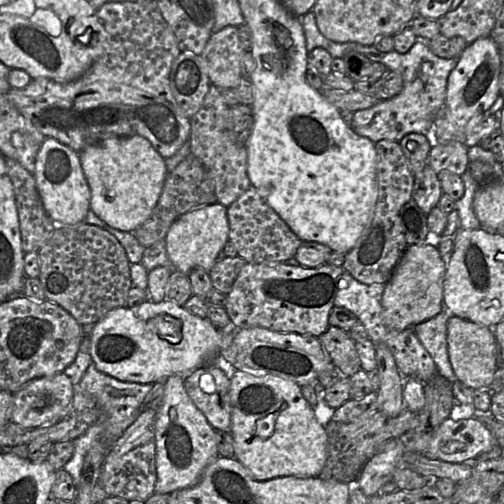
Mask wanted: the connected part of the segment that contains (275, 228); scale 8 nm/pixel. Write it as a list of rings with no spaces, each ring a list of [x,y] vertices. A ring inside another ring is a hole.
[[[253,186],[227,207],[227,217],[229,241],[236,247],[238,256],[249,263],[283,263],[294,258],[303,242]]]

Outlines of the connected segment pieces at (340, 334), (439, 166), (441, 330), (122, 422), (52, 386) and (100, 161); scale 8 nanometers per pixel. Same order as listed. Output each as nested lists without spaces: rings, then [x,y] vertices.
[[[329,325],[319,340],[341,375],[351,377],[361,369],[355,341],[348,332]]]
[[[459,141],[438,144],[431,147],[429,166],[436,173],[446,170],[461,177],[470,163],[467,150],[468,147]]]
[[[443,303],[439,314],[413,327],[417,338],[435,362],[439,375],[450,383],[458,380],[449,359],[447,345],[447,321],[452,316],[452,312]]]
[[[92,363],[85,371],[79,385],[83,391],[95,398],[100,410],[100,417],[85,433],[73,440],[74,453],[71,459],[62,468],[72,476],[75,486],[81,481],[84,459],[89,450],[94,445],[107,444],[107,450],[109,450],[109,452],[111,451],[124,431],[136,419],[142,402],[146,395],[152,390],[154,384],[118,380],[100,372]]]
[[[63,372],[36,378],[12,393],[10,421],[25,428],[45,425],[71,404],[74,385]]]
[[[113,137],[88,146],[79,153],[88,182],[90,209],[106,224],[120,231],[133,232],[152,214],[167,175],[165,159],[145,137]]]

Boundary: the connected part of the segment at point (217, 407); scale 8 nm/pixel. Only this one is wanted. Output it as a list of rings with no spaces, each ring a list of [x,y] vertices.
[[[202,366],[184,379],[194,405],[216,431],[231,433],[230,382],[217,366]]]

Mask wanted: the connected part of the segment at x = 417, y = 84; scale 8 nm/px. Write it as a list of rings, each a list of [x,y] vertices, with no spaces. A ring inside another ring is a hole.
[[[313,11],[301,17],[301,24],[306,39],[306,49],[311,52],[315,48],[323,48],[333,58],[343,58],[348,52],[356,51],[369,58],[372,62],[385,65],[389,71],[402,76],[403,89],[395,97],[379,101],[376,105],[355,111],[351,127],[360,136],[369,138],[374,143],[380,140],[400,140],[409,133],[426,135],[434,125],[436,113],[445,105],[448,76],[455,68],[458,58],[444,59],[436,56],[428,47],[428,41],[418,39],[407,53],[393,50],[380,52],[374,45],[366,46],[356,42],[337,43],[329,40],[318,29]]]

